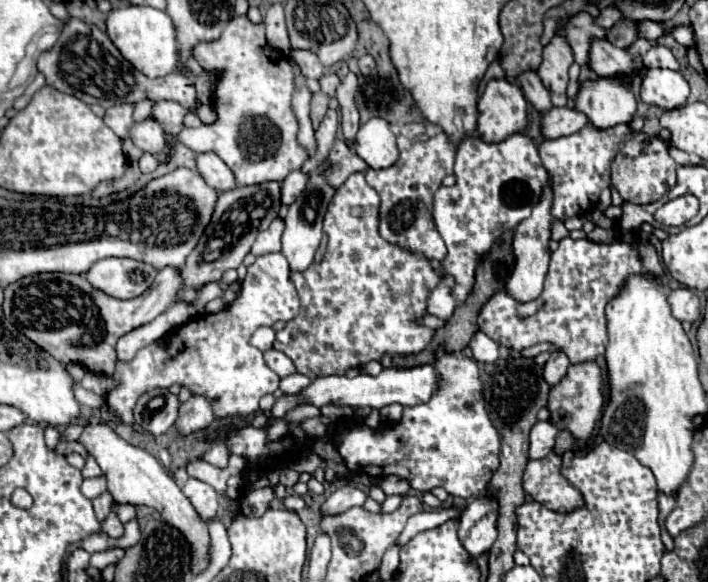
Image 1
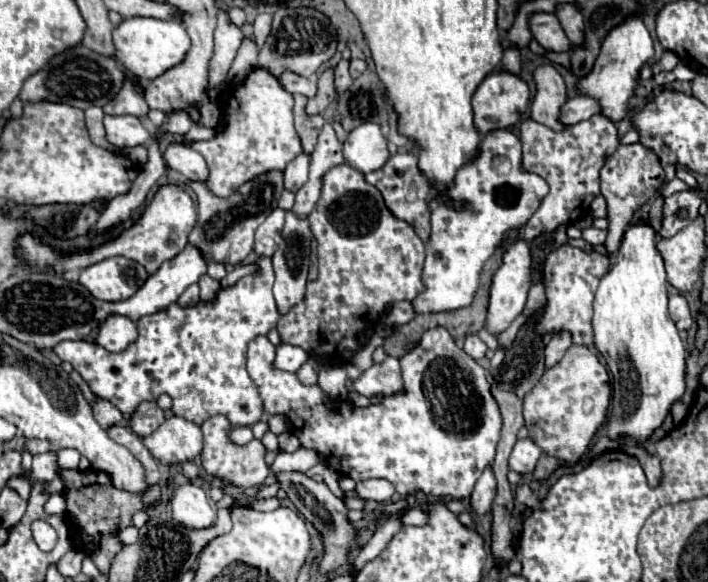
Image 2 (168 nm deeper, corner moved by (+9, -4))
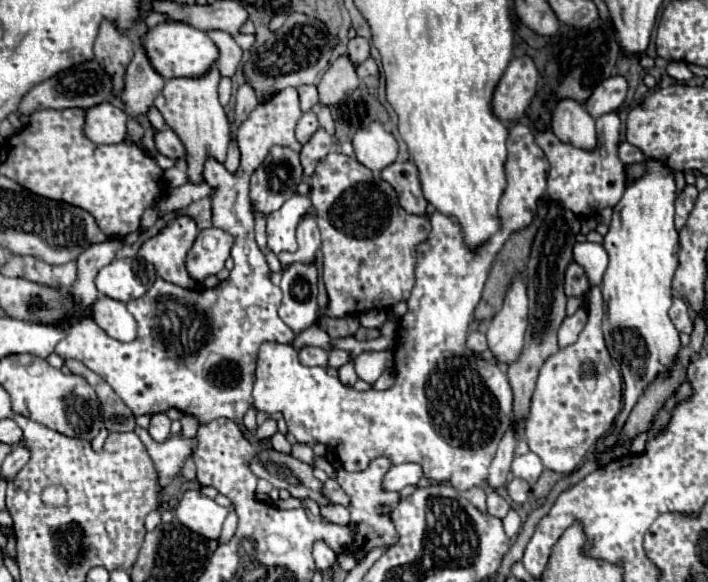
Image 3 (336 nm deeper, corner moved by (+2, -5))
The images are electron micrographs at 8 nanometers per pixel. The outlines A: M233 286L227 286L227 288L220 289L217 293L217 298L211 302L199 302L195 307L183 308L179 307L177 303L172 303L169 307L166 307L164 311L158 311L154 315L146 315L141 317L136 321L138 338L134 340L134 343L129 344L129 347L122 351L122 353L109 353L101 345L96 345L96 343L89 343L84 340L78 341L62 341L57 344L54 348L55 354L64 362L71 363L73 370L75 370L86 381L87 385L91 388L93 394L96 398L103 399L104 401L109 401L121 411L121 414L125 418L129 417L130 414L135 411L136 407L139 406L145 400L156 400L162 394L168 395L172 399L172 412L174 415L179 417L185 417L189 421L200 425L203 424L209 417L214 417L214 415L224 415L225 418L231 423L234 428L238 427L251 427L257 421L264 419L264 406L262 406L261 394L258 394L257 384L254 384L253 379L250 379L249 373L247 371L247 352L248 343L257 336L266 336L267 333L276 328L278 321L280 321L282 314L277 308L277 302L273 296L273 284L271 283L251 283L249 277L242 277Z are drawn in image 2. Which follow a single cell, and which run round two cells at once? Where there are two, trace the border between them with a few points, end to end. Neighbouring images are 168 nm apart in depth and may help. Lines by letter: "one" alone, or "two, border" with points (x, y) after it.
A: one

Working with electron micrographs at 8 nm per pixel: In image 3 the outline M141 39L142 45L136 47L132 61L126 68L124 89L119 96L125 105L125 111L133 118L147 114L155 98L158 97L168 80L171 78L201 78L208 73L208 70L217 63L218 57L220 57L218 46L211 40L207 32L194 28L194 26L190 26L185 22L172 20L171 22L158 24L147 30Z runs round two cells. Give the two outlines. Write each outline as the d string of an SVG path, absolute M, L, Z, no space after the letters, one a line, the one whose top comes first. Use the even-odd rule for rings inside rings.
M172 20L158 24L147 30L141 39L150 63L166 81L171 78L201 78L208 73L220 57L218 46L207 32L185 22Z
M136 47L132 61L124 75L124 89L120 98L125 105L125 111L133 118L147 114L166 80L153 68L148 59L145 47Z

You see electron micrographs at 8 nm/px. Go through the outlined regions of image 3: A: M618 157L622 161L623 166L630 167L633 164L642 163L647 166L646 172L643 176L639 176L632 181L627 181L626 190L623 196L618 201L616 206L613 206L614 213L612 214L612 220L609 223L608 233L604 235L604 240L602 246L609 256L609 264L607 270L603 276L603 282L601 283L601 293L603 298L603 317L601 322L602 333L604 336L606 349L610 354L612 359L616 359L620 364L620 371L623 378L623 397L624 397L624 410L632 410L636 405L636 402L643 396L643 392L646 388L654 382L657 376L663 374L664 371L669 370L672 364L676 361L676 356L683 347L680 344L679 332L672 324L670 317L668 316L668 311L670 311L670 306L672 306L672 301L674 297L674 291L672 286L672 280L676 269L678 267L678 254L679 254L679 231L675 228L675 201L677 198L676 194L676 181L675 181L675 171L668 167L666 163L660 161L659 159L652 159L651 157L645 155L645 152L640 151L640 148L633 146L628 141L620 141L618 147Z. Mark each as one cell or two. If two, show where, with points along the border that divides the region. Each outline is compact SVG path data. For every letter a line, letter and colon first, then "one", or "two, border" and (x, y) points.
A: one

